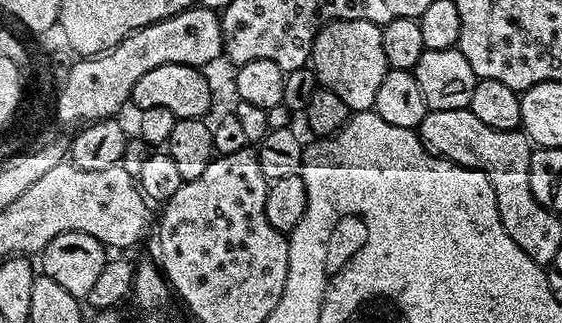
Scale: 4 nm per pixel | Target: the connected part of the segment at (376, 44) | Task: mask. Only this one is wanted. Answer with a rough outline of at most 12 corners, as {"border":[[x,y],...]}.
{"border":[[323,26],[310,69],[349,111],[371,110],[389,74],[382,29]]}

